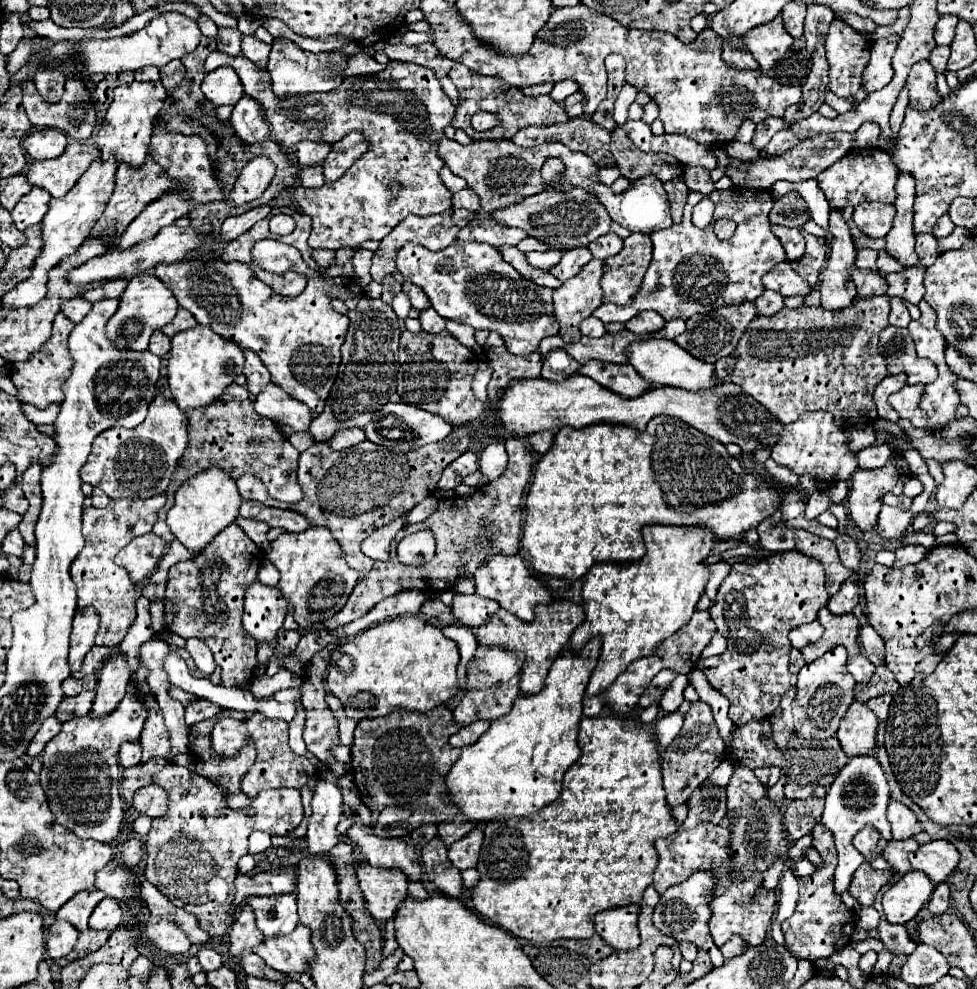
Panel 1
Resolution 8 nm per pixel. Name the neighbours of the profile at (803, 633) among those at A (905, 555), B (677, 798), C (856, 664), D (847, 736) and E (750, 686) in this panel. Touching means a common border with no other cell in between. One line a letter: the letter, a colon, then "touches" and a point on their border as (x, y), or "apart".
A: apart
B: apart
C: apart
D: apart
E: touches (794, 628)

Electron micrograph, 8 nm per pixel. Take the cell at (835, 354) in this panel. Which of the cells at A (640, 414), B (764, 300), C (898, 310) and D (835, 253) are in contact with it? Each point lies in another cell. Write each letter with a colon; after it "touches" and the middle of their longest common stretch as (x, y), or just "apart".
A: touches (758, 401)
B: touches (772, 314)
C: touches (889, 311)
D: touches (839, 308)

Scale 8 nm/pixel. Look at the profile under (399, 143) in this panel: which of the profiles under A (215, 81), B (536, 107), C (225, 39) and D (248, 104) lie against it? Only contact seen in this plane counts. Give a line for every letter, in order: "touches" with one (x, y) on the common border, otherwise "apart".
A: touches (235, 73)
B: touches (454, 115)
C: touches (228, 54)
D: touches (261, 111)

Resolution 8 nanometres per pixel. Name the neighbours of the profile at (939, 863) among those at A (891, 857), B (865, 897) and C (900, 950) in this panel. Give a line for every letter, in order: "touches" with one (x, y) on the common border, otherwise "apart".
A: touches (909, 855)
B: apart
C: apart

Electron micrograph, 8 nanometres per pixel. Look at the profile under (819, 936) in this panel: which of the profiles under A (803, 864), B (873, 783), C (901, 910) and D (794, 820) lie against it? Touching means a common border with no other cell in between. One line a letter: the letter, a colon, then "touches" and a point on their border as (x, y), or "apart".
A: touches (809, 874)
B: touches (837, 855)
C: apart
D: touches (814, 825)

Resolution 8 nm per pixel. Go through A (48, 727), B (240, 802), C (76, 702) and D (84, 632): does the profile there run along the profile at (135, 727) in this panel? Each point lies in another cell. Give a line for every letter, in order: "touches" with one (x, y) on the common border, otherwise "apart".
A: touches (50, 740)
B: apart
C: touches (75, 716)
D: apart

